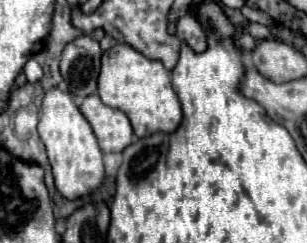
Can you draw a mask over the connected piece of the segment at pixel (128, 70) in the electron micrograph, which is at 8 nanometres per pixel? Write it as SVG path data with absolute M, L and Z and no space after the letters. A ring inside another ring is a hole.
M115 44L101 56L99 72L99 98L103 104L123 110L131 120L135 136L151 136L151 132L175 132L181 124L181 104L171 88L169 70L161 62L147 60L127 44Z

